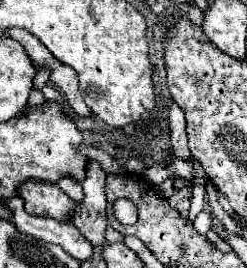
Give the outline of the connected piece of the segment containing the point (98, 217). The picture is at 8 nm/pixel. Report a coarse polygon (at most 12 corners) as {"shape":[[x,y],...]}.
{"shape":[[88,158],[74,226],[102,252],[106,172]]}

